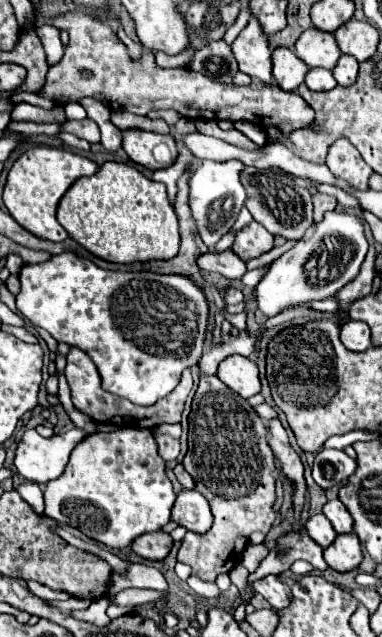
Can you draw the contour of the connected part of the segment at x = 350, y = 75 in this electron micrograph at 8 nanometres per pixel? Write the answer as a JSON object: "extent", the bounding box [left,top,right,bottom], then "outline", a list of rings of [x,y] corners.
{"extent":[333,56,359,86],"outline":[[[341,56],[337,66],[333,68],[333,76],[337,80],[339,86],[351,86],[357,78],[357,68],[359,68],[359,62],[353,58],[353,56]]]}

